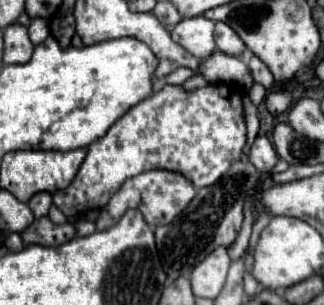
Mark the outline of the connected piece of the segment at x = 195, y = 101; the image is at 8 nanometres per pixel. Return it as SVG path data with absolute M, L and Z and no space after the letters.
M167 83L159 93L153 93L131 107L101 139L87 147L87 157L73 183L63 191L53 193L53 203L67 217L103 209L129 177L151 169L181 173L195 189L209 187L239 161L245 141L247 129L239 91L223 83L205 85L195 91L185 91L183 85Z

